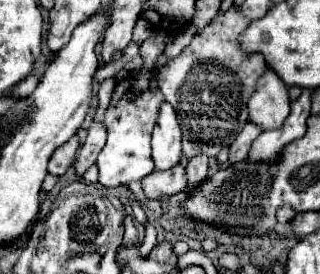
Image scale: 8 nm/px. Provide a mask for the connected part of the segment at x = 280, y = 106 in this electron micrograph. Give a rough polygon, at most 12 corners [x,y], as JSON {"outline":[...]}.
{"outline":[[273,71],[259,77],[249,121],[279,129],[289,115],[287,87]]}

